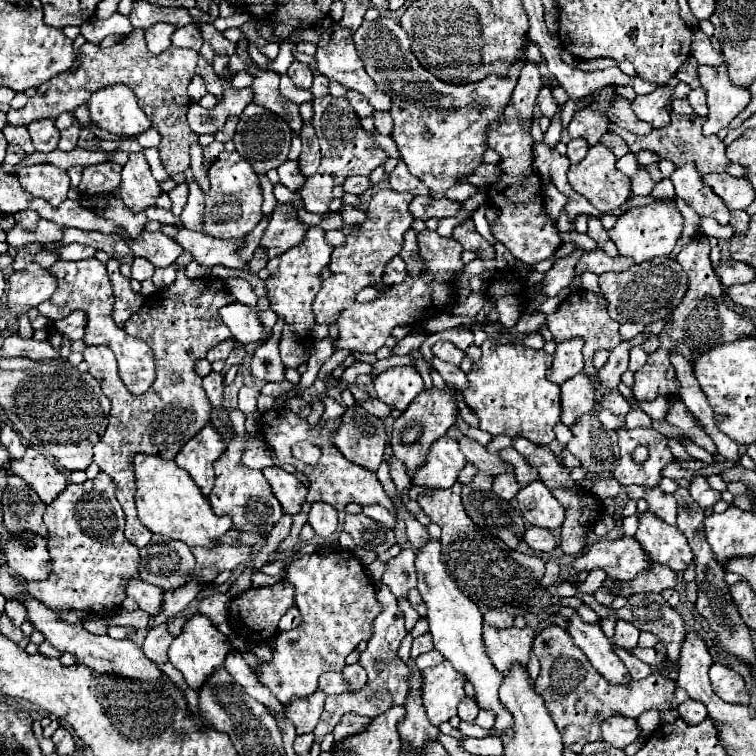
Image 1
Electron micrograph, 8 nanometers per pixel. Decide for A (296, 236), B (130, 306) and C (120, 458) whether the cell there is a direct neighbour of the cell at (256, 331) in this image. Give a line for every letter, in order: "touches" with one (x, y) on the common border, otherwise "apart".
A: apart
B: apart
C: touches (223, 321)

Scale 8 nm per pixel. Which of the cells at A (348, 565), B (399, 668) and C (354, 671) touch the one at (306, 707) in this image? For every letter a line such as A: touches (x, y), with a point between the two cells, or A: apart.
A: touches (301, 696)
B: touches (320, 714)
C: apart

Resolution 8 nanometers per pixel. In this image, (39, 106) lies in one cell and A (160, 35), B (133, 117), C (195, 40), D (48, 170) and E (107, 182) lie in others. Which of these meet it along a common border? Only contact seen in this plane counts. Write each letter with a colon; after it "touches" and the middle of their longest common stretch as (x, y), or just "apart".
A: touches (147, 47)
B: touches (133, 94)
C: touches (184, 47)
D: apart
E: apart

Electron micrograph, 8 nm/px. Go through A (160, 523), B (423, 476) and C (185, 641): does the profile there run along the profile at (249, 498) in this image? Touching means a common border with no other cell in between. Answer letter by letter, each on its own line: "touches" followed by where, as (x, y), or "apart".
A: touches (218, 514)
B: apart
C: apart

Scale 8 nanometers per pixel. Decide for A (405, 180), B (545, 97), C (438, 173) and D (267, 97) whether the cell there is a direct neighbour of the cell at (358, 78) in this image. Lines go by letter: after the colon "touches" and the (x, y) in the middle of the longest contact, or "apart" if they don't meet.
A: apart
B: apart
C: touches (369, 74)
D: apart

